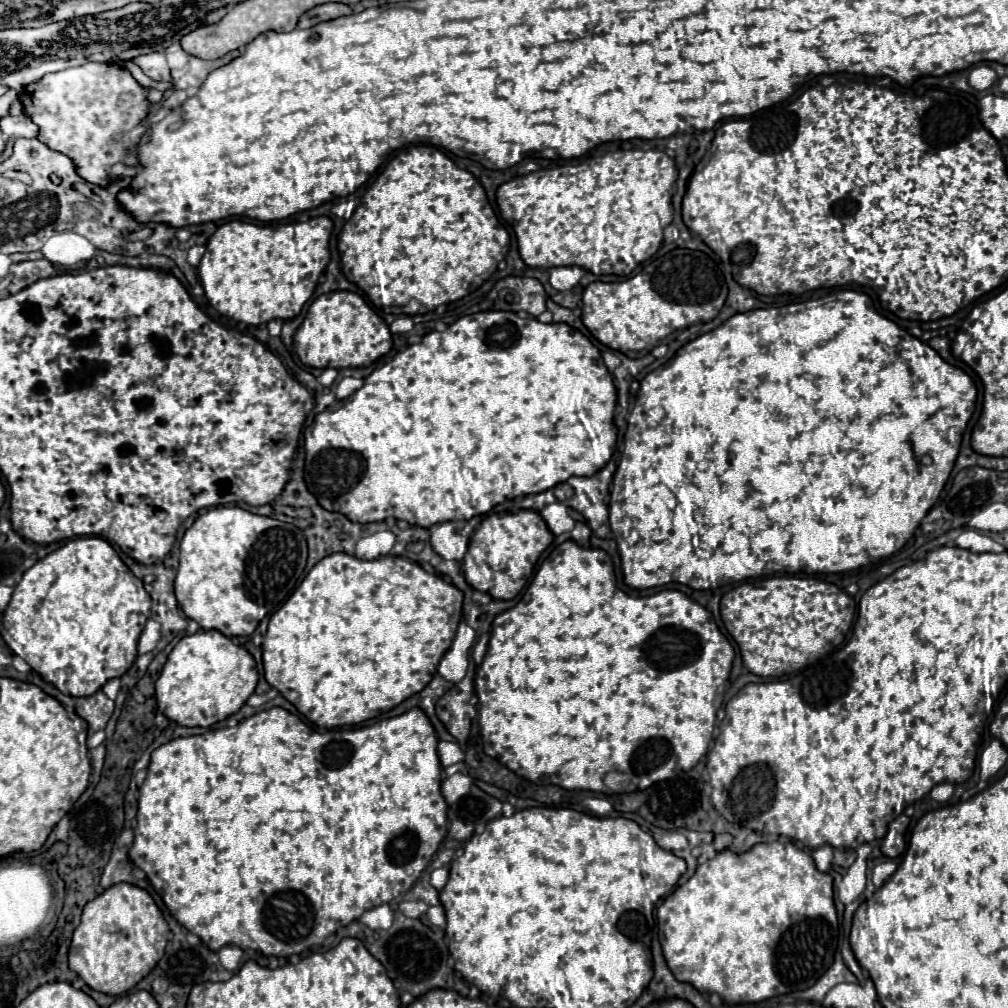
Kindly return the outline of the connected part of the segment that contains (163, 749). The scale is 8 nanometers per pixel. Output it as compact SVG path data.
M284 708L262 710L234 728L208 730L198 736L176 738L154 750L148 776L140 786L138 814L134 828L134 844L130 848L130 860L146 872L150 884L160 894L170 914L192 934L196 934L210 950L222 946L238 946L242 950L260 950L266 956L290 956L302 954L312 946L322 944L340 926L348 926L358 920L366 910L380 904L398 900L402 892L408 892L430 864L434 852L448 830L446 802L440 792L442 764L436 754L438 738L426 714L420 708L412 708L402 716L380 720L370 726L354 730L310 730L298 716Z

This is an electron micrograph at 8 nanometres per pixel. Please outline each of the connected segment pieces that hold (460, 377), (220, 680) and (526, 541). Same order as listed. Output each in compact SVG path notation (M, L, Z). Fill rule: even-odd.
M480 312L474 316L464 316L444 332L430 332L422 338L420 344L412 344L406 350L398 352L392 362L376 368L366 380L364 386L346 400L338 400L334 406L328 406L314 422L304 430L304 450L306 450L306 472L304 480L308 490L316 496L318 504L324 510L340 512L350 522L384 522L386 518L406 520L412 526L430 528L440 522L450 520L470 520L478 514L486 514L496 504L504 500L538 494L554 488L560 482L566 482L570 476L590 476L600 470L612 456L616 442L614 428L614 410L616 410L616 386L604 366L600 350L578 330L568 324L542 324L536 318L522 318L514 312Z
M200 630L184 636L170 652L160 678L156 680L158 710L180 726L210 728L236 714L258 684L258 670L252 654L236 646L218 630Z
M520 510L506 516L490 516L476 530L466 558L464 558L464 576L466 582L478 590L486 592L496 600L512 600L528 584L528 578L534 574L534 566L540 554L552 544L554 534L550 534L542 516L534 510Z

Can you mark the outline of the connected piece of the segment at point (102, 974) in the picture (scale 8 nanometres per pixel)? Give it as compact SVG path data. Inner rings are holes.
M114 884L84 906L82 922L72 934L68 964L92 990L120 996L152 972L168 944L168 924L152 896L132 884Z

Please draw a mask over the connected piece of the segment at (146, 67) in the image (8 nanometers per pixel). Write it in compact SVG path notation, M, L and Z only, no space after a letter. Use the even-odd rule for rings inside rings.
M154 52L154 54L146 54L146 56L138 56L134 62L144 70L146 76L150 76L156 82L170 82L172 80L172 74L170 74L164 54Z

